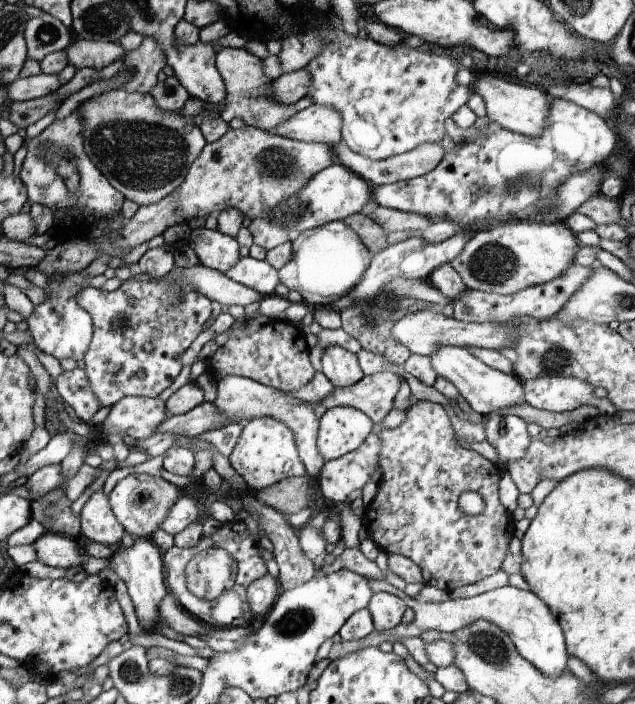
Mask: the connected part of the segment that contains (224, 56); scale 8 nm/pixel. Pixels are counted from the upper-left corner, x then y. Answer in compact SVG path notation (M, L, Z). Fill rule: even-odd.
M232 47L218 48L217 66L227 87L227 96L224 98L224 108L221 117L229 123L232 118L240 118L246 125L260 127L263 131L271 131L288 122L288 118L296 116L298 110L295 104L274 100L270 84L275 80L267 77L264 72L264 62L260 58L246 51Z

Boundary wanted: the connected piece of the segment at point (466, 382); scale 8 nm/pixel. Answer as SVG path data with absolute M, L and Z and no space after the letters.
M440 346L436 352L430 355L430 360L437 376L442 376L444 380L452 382L474 412L491 415L496 410L510 408L526 402L526 388L516 374L504 374L504 371L486 366L484 362L472 356L468 349L464 347Z

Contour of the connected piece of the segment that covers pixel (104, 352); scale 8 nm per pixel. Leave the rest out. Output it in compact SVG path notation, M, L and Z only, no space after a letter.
M135 271L118 290L112 292L83 286L77 300L93 320L93 337L84 354L85 371L90 388L100 404L100 408L115 405L128 395L156 398L174 382L182 372L180 356L202 332L204 322L210 318L210 299L198 294L190 286L185 288L175 284L172 277L149 279L146 274Z

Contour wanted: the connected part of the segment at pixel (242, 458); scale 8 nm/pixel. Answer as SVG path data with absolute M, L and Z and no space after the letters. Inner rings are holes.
M272 417L253 418L244 424L229 460L250 490L255 492L275 485L284 478L307 474L306 466L299 456L298 440L294 440L294 435L287 423L278 422Z

